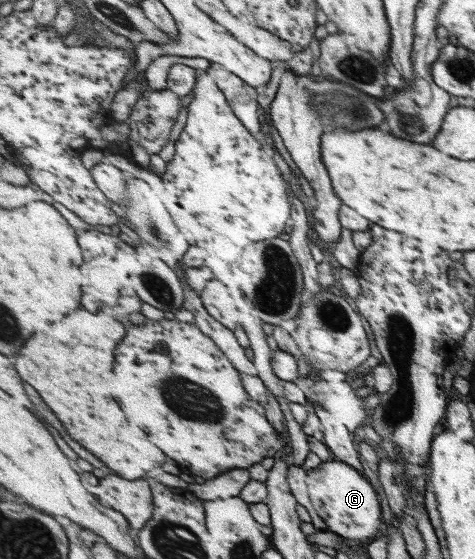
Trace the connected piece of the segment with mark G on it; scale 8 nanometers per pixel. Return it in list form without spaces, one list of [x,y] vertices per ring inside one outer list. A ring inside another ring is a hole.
[[[342,460],[321,462],[318,467],[307,470],[306,484],[310,501],[328,530],[352,543],[376,540],[384,525],[382,503],[369,478]]]

